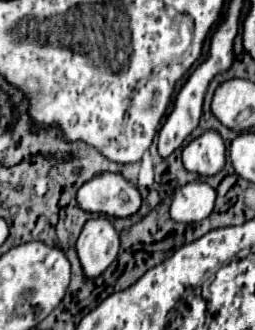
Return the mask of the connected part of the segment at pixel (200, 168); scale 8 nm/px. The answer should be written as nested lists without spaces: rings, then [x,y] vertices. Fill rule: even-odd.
[[[209,129],[183,149],[183,165],[197,175],[215,175],[225,165],[225,145],[217,131]]]

